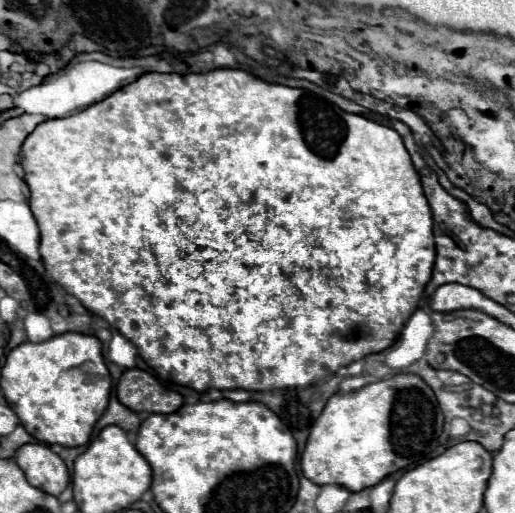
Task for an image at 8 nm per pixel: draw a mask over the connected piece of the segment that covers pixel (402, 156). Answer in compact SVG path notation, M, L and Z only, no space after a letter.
M215 68L209 70L207 74L159 74L159 72L145 72L141 74L137 80L133 80L131 84L115 90L113 94L109 94L107 98L103 98L101 102L91 104L85 110L79 110L73 116L65 116L65 118L53 118L53 120L45 120L41 124L37 124L37 128L25 138L23 146L21 146L21 166L25 172L25 182L29 186L29 208L39 224L39 254L41 260L45 264L47 274L59 282L71 296L75 296L89 312L105 318L115 330L119 330L127 340L131 340L137 350L139 356L155 370L155 374L163 380L163 382L173 382L173 384L181 384L181 386L189 386L193 390L209 390L209 388L217 388L217 390L233 390L233 388L243 388L243 390L283 390L283 388L307 388L311 384L315 384L321 378L333 376L341 366L347 366L355 360L365 358L367 354L373 352L381 352L385 348L389 348L395 338L397 338L397 330L403 326L403 322L407 322L409 314L413 314L413 310L419 306L419 298L421 292L425 288L425 284L431 278L431 270L433 270L433 262L435 262L435 240L433 232L433 218L431 218L431 208L429 202L423 194L421 188L421 180L417 170L413 168L411 156L403 144L403 138L399 136L397 130L383 126L375 120L369 120L361 114L351 114L341 110L339 106L325 102L323 98L311 94L309 90L303 88L289 88L289 86L281 86L281 84L269 84L245 70L233 70L233 68Z

